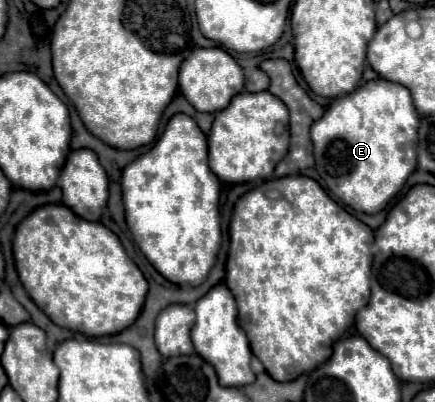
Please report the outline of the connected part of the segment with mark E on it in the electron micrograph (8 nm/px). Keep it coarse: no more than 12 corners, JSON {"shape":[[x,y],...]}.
{"shape":[[367,81],[311,127],[315,169],[375,215],[417,167],[407,87]]}

